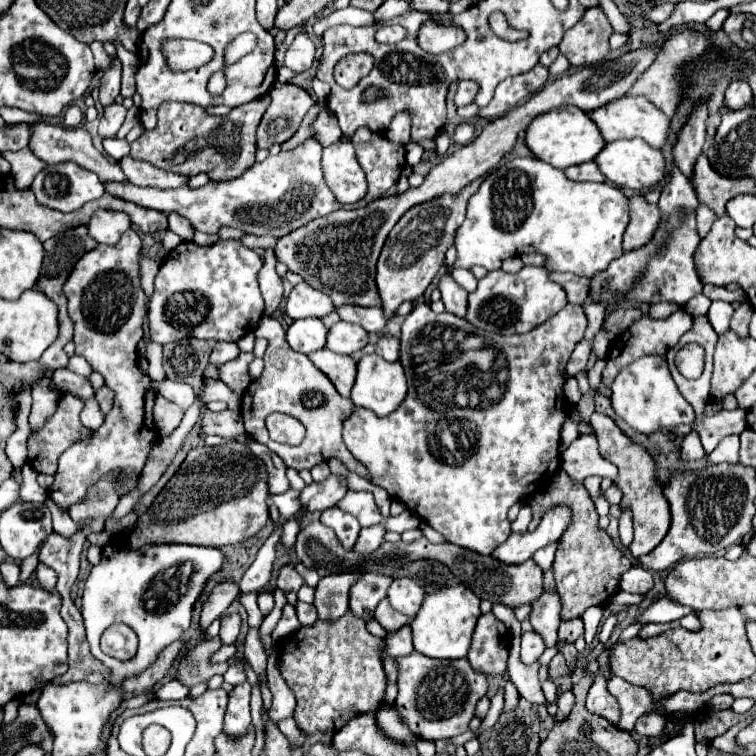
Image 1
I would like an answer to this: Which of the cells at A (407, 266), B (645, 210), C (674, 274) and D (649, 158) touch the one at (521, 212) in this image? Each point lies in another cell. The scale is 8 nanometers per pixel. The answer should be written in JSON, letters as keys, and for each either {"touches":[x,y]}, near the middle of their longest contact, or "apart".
{"A":{"touches":[465,210]},"B":{"touches":[626,226]},"C":{"touches":[606,266]},"D":{"touches":[612,184]}}

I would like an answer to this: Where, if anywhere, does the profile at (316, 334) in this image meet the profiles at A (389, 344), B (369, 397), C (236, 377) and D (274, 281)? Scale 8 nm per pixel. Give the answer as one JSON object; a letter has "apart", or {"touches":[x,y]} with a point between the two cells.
{"A":"apart","B":"apart","C":"apart","D":"apart"}

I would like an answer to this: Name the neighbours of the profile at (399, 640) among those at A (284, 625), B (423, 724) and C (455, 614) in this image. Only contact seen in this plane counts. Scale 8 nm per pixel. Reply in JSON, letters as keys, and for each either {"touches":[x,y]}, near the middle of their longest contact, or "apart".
{"A":"apart","B":{"touches":[404,655]},"C":{"touches":[411,636]}}

